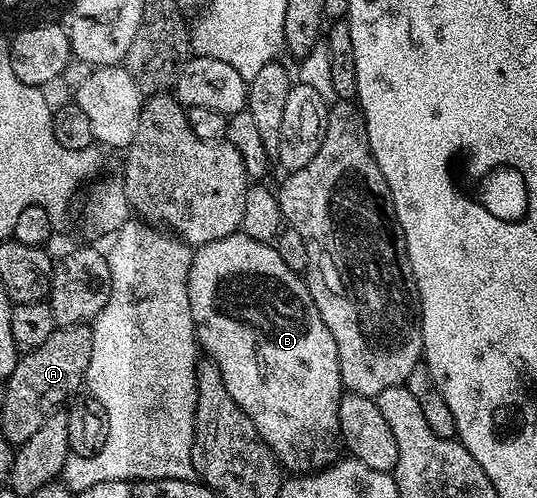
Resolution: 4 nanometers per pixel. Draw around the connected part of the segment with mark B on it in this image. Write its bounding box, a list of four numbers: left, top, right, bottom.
[188,231,344,475]

